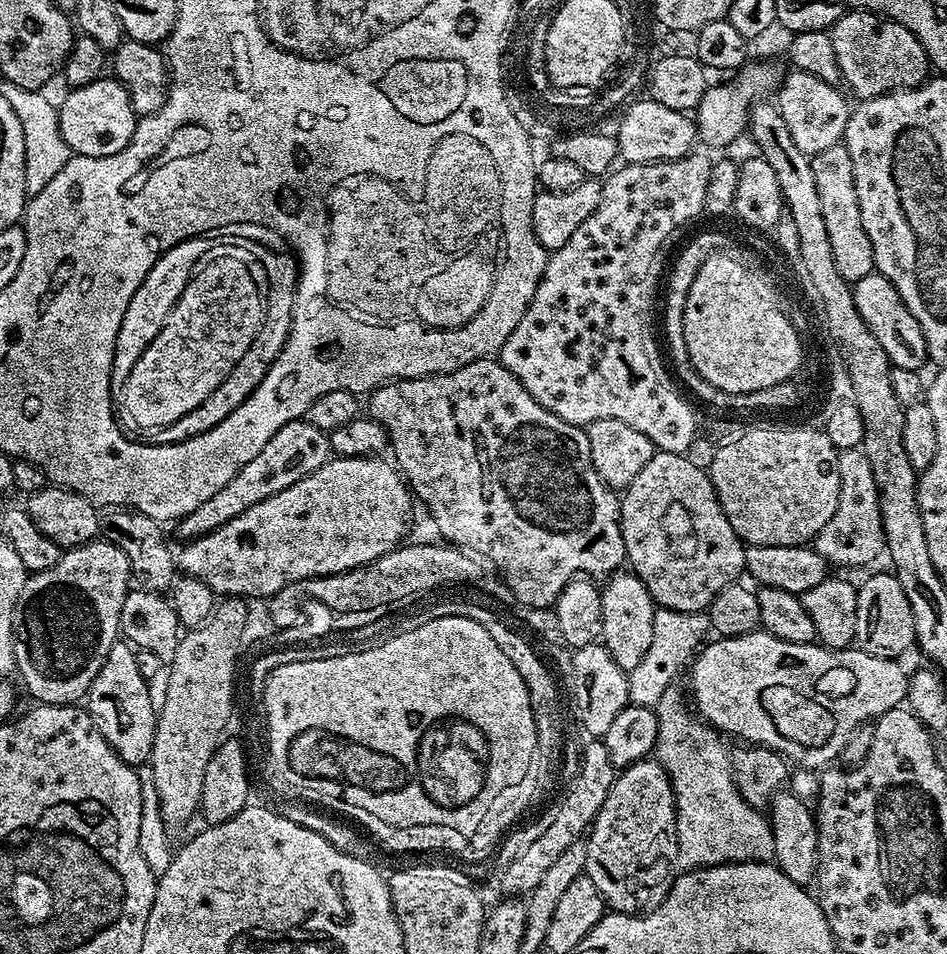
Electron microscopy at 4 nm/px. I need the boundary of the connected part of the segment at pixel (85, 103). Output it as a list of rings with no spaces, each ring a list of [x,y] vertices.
[[[115,78],[95,80],[85,88],[74,88],[67,93],[64,105],[59,105],[62,138],[76,156],[86,158],[110,158],[119,156],[122,150],[136,139],[138,113],[132,106],[128,92]]]

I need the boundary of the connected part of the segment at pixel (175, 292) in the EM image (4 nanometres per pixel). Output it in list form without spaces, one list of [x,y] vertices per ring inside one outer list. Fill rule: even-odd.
[[[197,238],[174,246],[153,263],[150,274],[142,282],[142,286],[138,286],[138,294],[134,294],[126,314],[120,317],[118,342],[114,354],[114,366],[112,367],[113,397],[123,397],[124,387],[134,370],[134,366],[138,366],[142,354],[146,354],[146,350],[154,342],[154,338],[158,338],[158,334],[166,326],[174,306],[182,298],[186,286],[192,281],[197,269],[201,267],[202,261],[209,255],[209,253],[207,254],[208,242],[207,239]]]

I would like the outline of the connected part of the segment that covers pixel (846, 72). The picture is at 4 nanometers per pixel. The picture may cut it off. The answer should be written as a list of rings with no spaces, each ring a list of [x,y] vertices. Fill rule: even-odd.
[[[852,10],[832,27],[830,35],[843,83],[848,83],[847,91],[860,96],[861,101],[887,96],[901,88],[918,88],[929,79],[928,52],[906,26],[895,24],[879,14]]]

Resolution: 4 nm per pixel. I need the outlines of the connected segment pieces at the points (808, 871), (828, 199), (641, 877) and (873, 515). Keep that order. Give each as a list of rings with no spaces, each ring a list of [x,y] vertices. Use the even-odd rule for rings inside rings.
[[[790,776],[780,780],[780,788],[776,788],[764,804],[756,804],[753,809],[770,821],[768,829],[773,838],[772,856],[777,868],[795,884],[808,888],[813,885],[819,867],[820,836],[817,834],[815,815],[811,810],[809,812],[794,784]]]
[[[843,143],[826,150],[822,154],[811,157],[814,170],[814,182],[818,182],[818,198],[822,198],[822,214],[826,218],[826,230],[830,230],[830,246],[834,246],[834,258],[838,262],[840,280],[854,286],[862,278],[876,272],[874,246],[870,242],[870,234],[866,234],[866,226],[862,226],[862,210],[858,206],[858,190],[854,182],[854,162],[850,162],[850,154]]]
[[[647,758],[629,764],[613,779],[604,805],[596,813],[586,836],[588,853],[584,871],[590,882],[594,882],[594,886],[598,886],[604,895],[605,905],[621,916],[644,914],[664,903],[673,879],[672,864],[674,868],[674,861],[680,855],[676,837],[676,795],[672,789],[672,780],[663,763],[656,761],[655,764],[654,761],[655,759]]]
[[[863,450],[840,452],[840,501],[830,522],[817,534],[814,551],[829,565],[840,568],[864,568],[886,552],[884,510],[880,507],[880,487]]]

